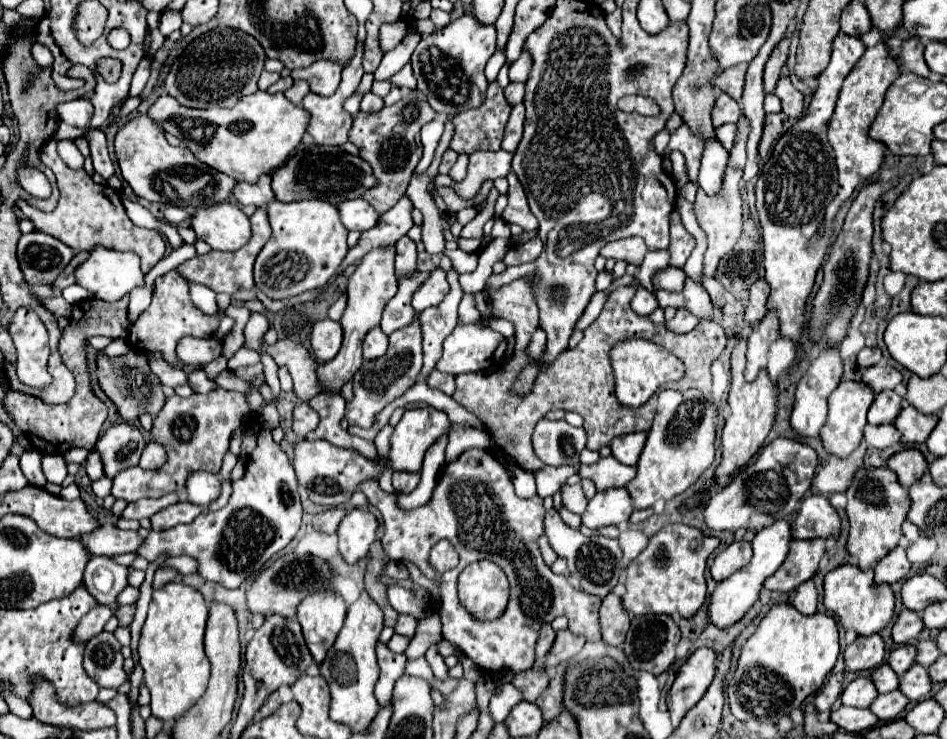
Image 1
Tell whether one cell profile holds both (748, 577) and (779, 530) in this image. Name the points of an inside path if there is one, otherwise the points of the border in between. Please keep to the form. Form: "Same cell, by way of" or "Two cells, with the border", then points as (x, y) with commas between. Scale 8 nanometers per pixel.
Same cell, by way of (771, 557)

